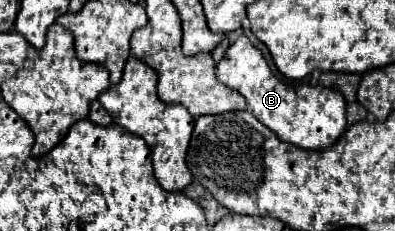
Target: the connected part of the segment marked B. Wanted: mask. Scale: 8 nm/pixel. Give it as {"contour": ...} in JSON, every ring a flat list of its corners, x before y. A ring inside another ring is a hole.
{"contour":[[238,35,228,47,222,61,216,65,216,77,224,85,238,89,248,101,250,113,286,143,294,143,302,149,322,149,336,143,346,131,346,101,342,93,322,85,300,85,300,89,286,85,270,71,262,53,246,35]]}

